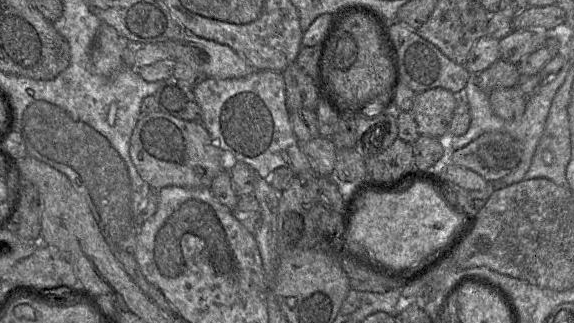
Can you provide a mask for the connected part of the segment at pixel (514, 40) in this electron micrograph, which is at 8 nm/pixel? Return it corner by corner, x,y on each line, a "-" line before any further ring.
540,29
512,30
499,42
500,59
517,65
544,46
547,37
547,32

